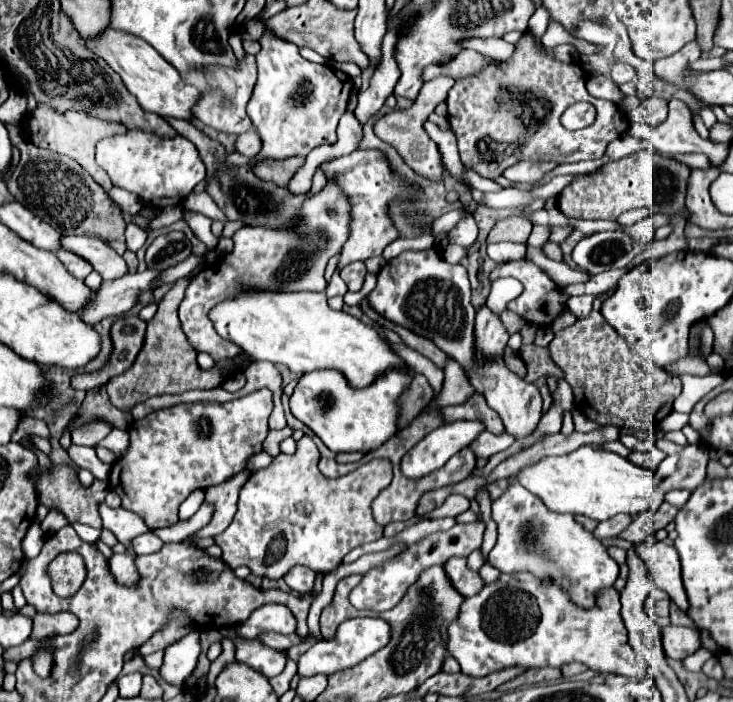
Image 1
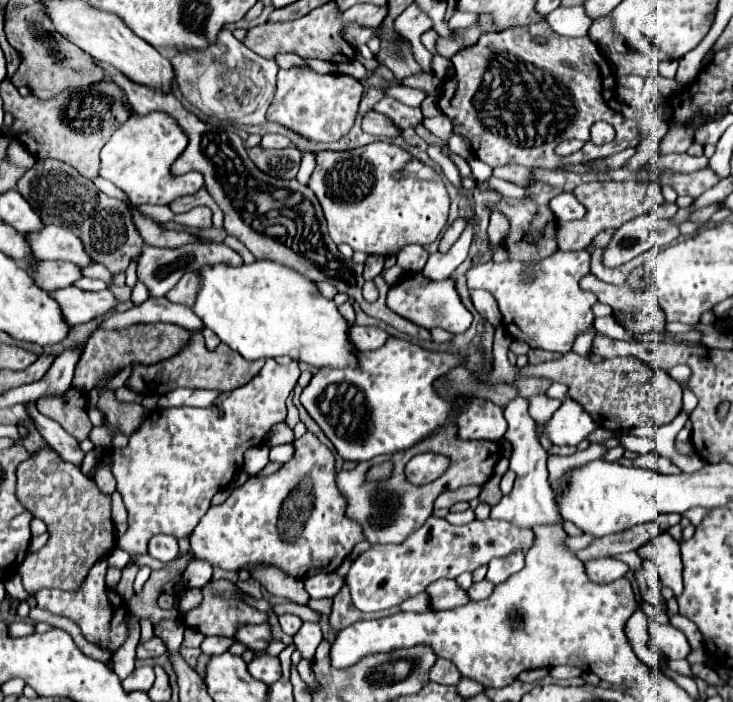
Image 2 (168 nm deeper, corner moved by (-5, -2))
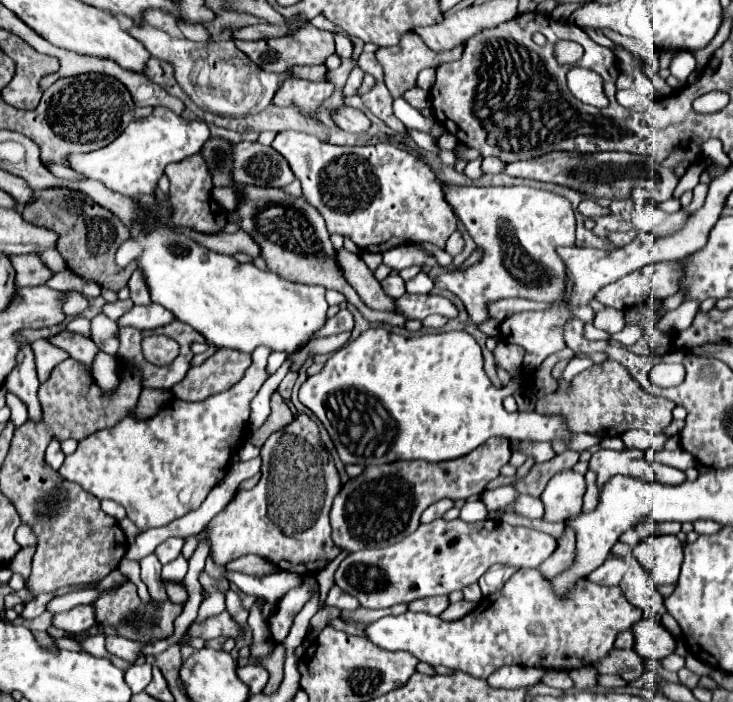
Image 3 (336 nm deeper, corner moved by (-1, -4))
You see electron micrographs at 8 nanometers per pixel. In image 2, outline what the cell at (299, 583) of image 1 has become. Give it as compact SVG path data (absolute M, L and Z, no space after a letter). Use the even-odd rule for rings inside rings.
M316 574L304 580L310 598L334 598L340 592L342 584L344 580L338 574Z

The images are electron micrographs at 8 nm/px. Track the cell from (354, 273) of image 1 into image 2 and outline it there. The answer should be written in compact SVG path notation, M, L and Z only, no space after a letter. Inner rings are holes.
M368 256L366 268L364 268L364 278L366 278L366 280L374 280L374 278L382 272L384 260L386 260L384 256Z

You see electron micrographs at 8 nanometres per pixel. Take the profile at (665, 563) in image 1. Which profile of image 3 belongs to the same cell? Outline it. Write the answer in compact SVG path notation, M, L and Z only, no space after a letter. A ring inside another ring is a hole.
M650 536L634 548L634 556L644 568L654 568L650 574L656 586L678 582L682 542L676 536Z

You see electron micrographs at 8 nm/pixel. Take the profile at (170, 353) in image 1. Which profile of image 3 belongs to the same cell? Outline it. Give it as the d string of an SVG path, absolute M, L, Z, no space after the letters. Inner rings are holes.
M220 348L200 366L190 368L184 380L172 386L172 392L180 400L200 402L212 394L232 388L244 376L250 364L250 354Z

